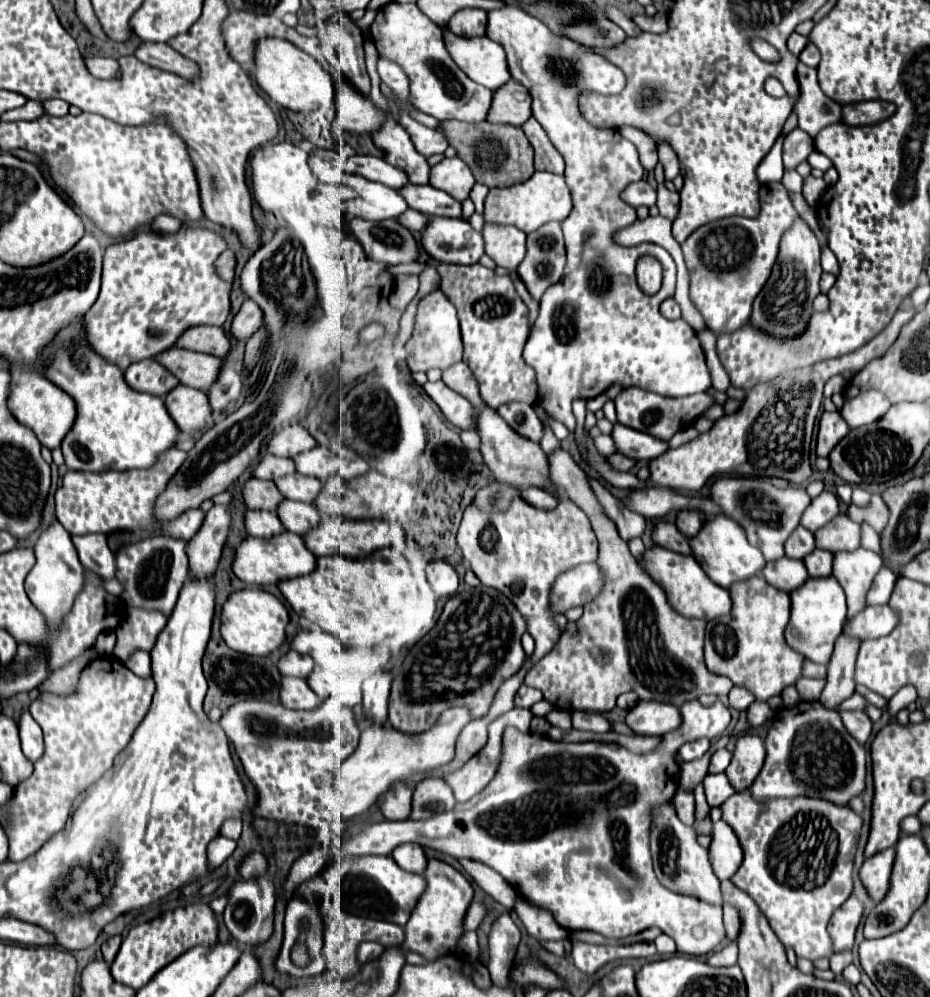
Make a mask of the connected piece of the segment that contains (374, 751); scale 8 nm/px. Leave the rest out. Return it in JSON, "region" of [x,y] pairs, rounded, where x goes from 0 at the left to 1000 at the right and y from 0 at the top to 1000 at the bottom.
{"region":[[[481,711],[481,715],[476,715],[476,719],[472,719],[472,723],[468,725],[468,731],[455,735],[455,739],[433,739],[433,735],[425,735],[425,731],[420,729],[408,731],[405,727],[392,731],[388,735],[386,749],[367,769],[362,803],[369,819],[377,821],[395,815],[395,811],[408,801],[408,795],[412,795],[412,791],[416,791],[420,783],[429,783],[429,779],[438,781],[442,775],[485,765],[489,761],[491,737],[502,725],[502,711]]]}

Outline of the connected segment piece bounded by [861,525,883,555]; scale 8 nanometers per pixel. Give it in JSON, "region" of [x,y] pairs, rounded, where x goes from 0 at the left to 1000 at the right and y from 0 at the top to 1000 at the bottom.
{"region":[[[926,527],[928,529],[928,543],[926,543],[926,549],[930,549],[930,551],[937,551],[937,553],[941,553],[941,555],[949,555],[947,553],[947,545],[945,545],[945,537],[934,529],[934,527]]]}

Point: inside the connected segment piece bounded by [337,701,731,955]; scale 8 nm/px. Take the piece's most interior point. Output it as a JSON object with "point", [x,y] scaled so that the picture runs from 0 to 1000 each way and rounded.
{"point":[608,826]}

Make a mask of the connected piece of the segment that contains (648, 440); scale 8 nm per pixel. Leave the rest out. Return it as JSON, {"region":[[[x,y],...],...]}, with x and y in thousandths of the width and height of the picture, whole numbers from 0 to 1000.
{"region":[[[661,424],[657,438],[659,438],[666,454],[670,454],[674,458],[683,458],[685,462],[700,462],[719,450],[719,446],[715,442],[698,438],[696,434],[683,432],[683,430],[666,426],[666,424]]]}

